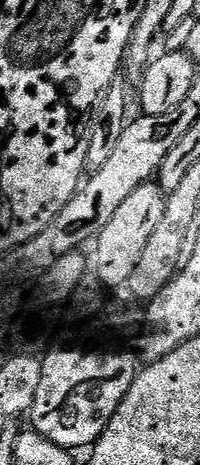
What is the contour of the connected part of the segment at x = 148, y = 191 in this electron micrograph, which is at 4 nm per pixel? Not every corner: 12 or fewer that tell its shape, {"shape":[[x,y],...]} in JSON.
{"shape":[[161,185],[139,186],[98,234],[95,274],[128,285],[163,222]]}

